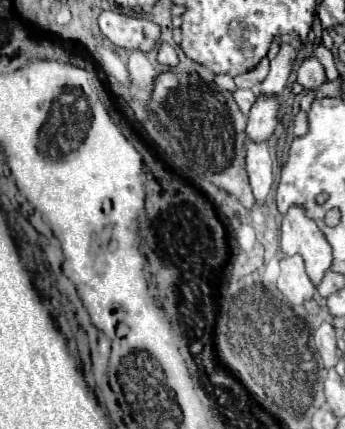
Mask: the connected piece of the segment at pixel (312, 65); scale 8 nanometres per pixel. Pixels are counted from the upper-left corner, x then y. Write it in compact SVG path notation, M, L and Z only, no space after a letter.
M316 57L304 59L302 65L298 67L298 83L304 89L318 89L324 81L326 81L326 75L320 61Z

